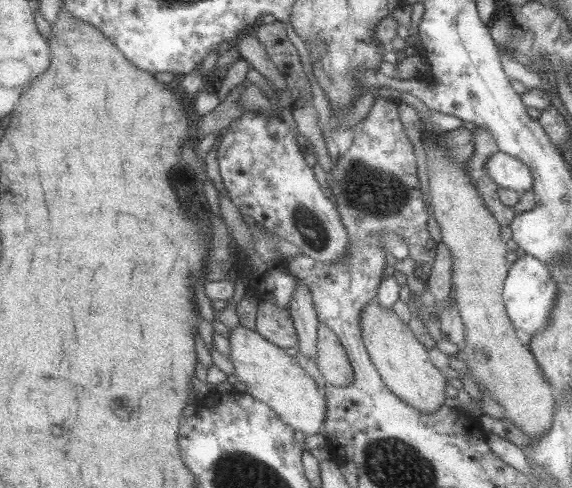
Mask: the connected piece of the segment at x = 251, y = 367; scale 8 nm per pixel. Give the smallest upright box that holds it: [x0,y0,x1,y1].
[226,324,326,435]

